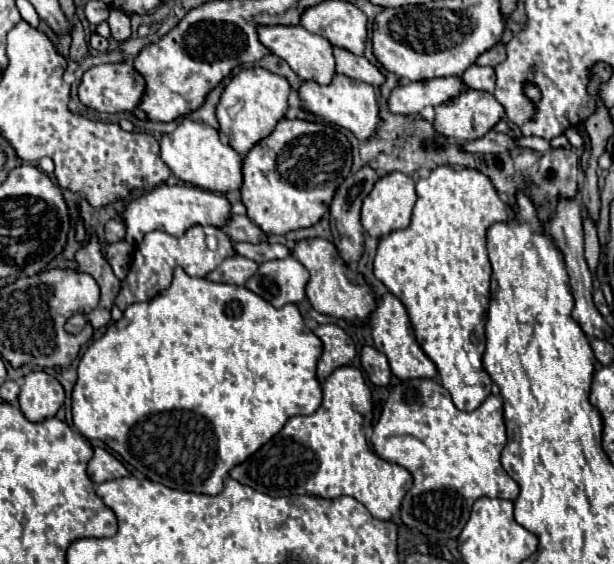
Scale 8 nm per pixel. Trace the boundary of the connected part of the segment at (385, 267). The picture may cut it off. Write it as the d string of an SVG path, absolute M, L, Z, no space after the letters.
M439 166L431 170L429 176L419 178L417 186L417 204L413 208L411 226L379 240L375 256L375 276L395 294L409 312L415 338L423 352L435 362L441 384L449 390L453 404L459 410L475 410L489 394L493 380L483 370L483 352L485 352L485 322L489 308L489 278L491 264L487 258L487 230L495 222L509 220L509 206L499 198L491 180L475 170L461 168L453 170L451 166Z

